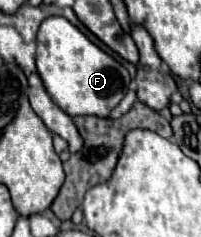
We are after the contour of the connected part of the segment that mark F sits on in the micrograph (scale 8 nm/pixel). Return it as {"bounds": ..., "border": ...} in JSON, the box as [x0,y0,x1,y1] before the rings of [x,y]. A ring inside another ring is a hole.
{"bounds":[37,16,131,118],"border":[[[61,16],[47,18],[37,32],[37,72],[45,82],[45,90],[53,94],[53,102],[69,116],[91,114],[107,118],[125,96],[125,86],[131,82],[129,72],[121,62],[105,54],[79,28]]]}

